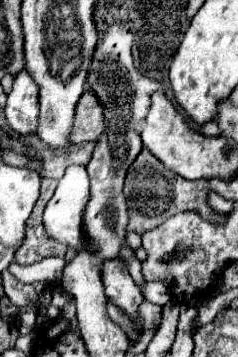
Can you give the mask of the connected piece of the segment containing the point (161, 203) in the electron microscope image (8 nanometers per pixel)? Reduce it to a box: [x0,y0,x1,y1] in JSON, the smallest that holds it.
[123,148,219,234]

